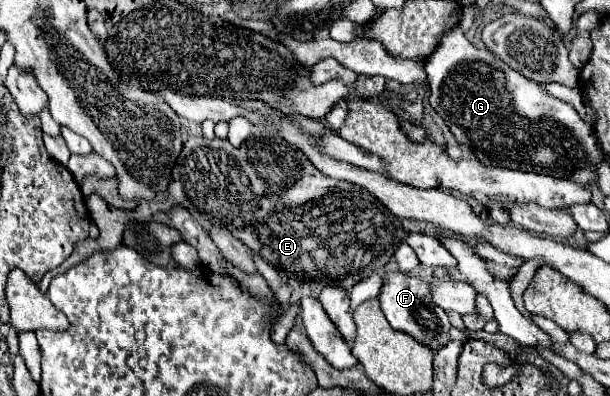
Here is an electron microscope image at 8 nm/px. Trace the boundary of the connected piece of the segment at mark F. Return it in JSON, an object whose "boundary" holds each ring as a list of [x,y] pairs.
{"boundary":[[[387,272],[377,298],[379,298],[379,304],[381,304],[385,318],[389,320],[389,324],[395,330],[411,334],[413,338],[431,346],[433,350],[443,348],[451,340],[449,338],[449,328],[451,328],[449,318],[447,318],[445,310],[441,310],[437,304],[433,304],[433,298],[429,296],[427,282],[423,282],[415,276],[407,276],[403,272]]]}

